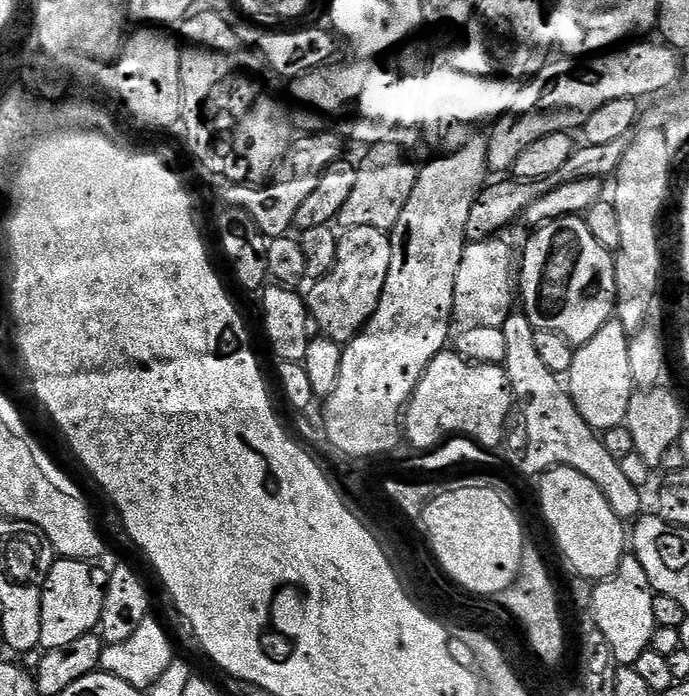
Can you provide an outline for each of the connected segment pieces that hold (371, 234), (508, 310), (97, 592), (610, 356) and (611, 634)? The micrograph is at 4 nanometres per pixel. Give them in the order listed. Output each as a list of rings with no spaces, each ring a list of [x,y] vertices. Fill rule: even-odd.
[[[372,226],[349,228],[340,236],[340,245],[336,255],[336,264],[328,271],[328,275],[317,279],[316,284],[309,292],[306,292],[308,301],[308,314],[311,323],[317,329],[321,328],[327,339],[335,344],[347,345],[349,340],[355,339],[360,331],[378,310],[383,290],[386,286],[386,278],[390,274],[390,258],[392,257],[392,242],[389,233],[382,230],[374,230]]]
[[[500,238],[473,240],[462,254],[462,262],[458,268],[458,278],[454,282],[454,310],[452,323],[460,332],[475,328],[503,328],[514,311],[514,303],[518,300],[518,260],[512,257],[512,248],[503,244]]]
[[[67,558],[57,559],[56,563],[53,564],[50,574],[44,583],[44,593],[42,594],[41,649],[47,650],[70,646],[70,642],[76,641],[77,638],[82,638],[87,632],[96,632],[99,629],[104,595],[108,589],[108,572],[105,569],[102,570],[96,567],[100,566],[87,560],[69,560]]]
[[[613,318],[590,340],[575,349],[576,357],[566,373],[566,387],[572,393],[578,414],[597,433],[623,425],[628,418],[638,387],[630,368],[630,334]]]
[[[626,554],[613,576],[599,581],[592,592],[592,616],[596,619],[595,631],[601,632],[610,646],[617,665],[632,666],[643,652],[651,649],[656,633],[654,593],[642,562],[634,554]]]

